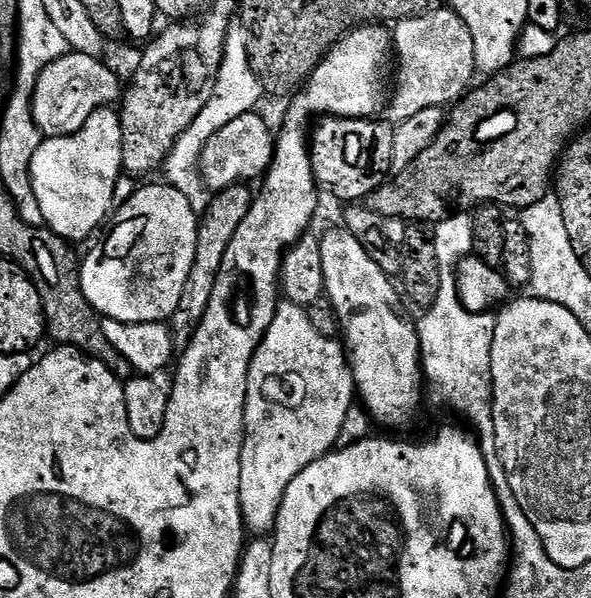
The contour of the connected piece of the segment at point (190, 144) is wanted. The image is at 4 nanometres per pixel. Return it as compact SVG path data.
M236 19L229 24L225 42L225 60L222 61L216 78L217 92L213 94L203 113L199 113L193 124L179 137L179 141L175 141L173 152L167 157L163 168L164 182L170 187L179 189L179 193L183 193L183 197L187 197L197 209L204 208L207 203L207 190L199 170L205 143L229 121L235 120L235 117L252 112L257 107L256 103L263 99L262 85L257 79L257 74L253 72L249 60L250 39L250 31L242 20Z

